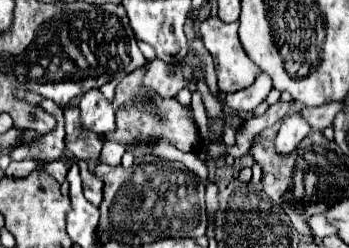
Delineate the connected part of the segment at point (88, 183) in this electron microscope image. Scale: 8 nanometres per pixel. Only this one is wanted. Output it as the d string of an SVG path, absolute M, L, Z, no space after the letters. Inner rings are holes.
M78 161L78 167L80 167L80 177L82 177L86 199L90 203L100 205L100 201L102 201L102 181L98 177L94 177L94 173L88 169L86 161Z

